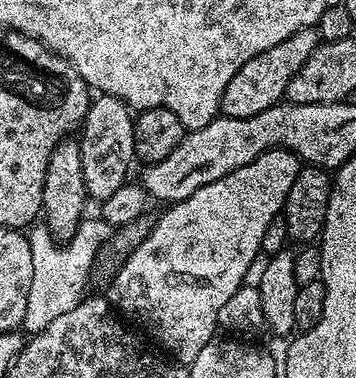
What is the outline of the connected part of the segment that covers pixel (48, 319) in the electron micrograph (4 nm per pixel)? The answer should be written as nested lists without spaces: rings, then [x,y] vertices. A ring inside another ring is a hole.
[[[86,218],[65,246],[55,240],[45,226],[31,227],[28,239],[32,246],[32,286],[28,286],[28,306],[24,310],[22,328],[33,334],[44,331],[60,314],[68,314],[68,310],[75,308],[87,295],[86,287],[90,284],[98,251],[109,245],[112,228],[101,218]]]

